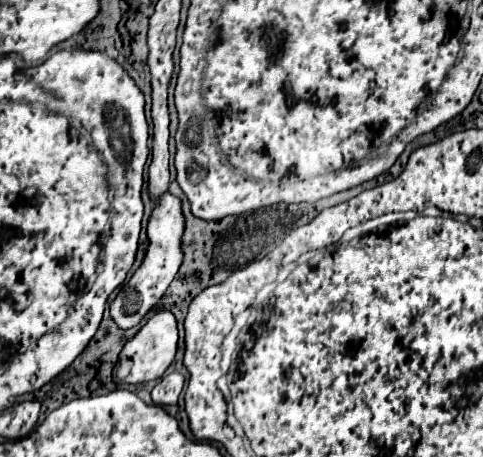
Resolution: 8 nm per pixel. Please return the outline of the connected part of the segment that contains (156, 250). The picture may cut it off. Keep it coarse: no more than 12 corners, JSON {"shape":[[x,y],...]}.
{"shape":[[162,197],[140,269],[110,305],[136,327],[182,265],[180,199]]}

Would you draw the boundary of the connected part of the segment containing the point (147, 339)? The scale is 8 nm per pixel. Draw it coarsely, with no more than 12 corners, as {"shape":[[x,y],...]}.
{"shape":[[154,313],[124,345],[124,383],[160,379],[174,361],[178,329]]}

